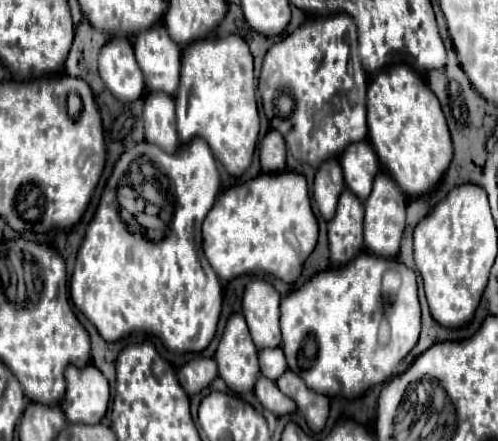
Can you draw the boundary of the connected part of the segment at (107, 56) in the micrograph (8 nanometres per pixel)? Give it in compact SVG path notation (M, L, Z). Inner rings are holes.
M112 37L98 57L98 69L108 91L124 103L132 103L144 95L144 81L134 61L132 43L126 37Z

